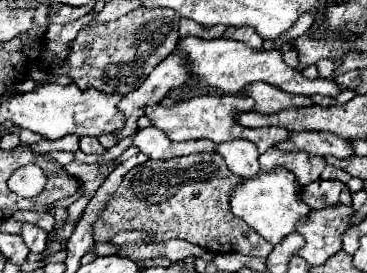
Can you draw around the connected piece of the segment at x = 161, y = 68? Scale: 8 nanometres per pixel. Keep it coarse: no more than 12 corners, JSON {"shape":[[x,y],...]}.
{"shape":[[169,54],[119,108],[127,122],[115,136],[137,130],[143,108],[159,104],[189,80],[185,56]]}

